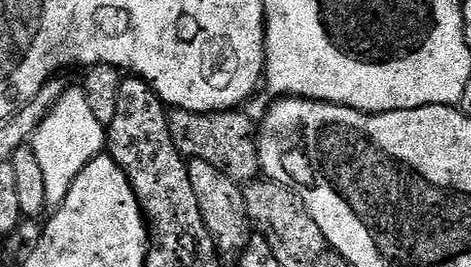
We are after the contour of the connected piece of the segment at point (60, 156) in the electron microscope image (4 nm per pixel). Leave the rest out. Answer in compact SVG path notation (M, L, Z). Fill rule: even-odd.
M70 87L56 101L56 106L45 115L43 123L30 138L30 146L42 169L45 184L45 203L49 210L59 209L74 179L95 157L105 152L106 126L94 119L83 88Z

